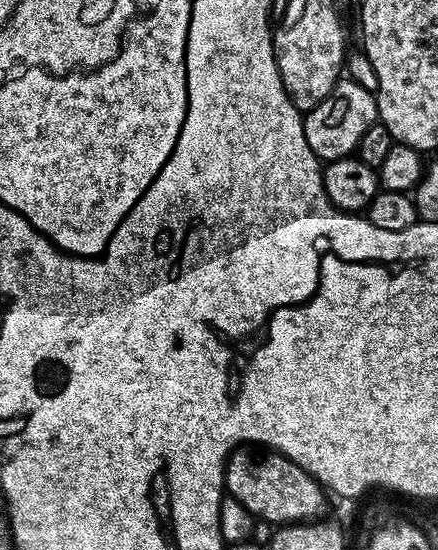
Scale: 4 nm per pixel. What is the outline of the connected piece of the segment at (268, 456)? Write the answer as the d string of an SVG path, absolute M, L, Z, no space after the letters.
M242 445L237 451L230 454L226 460L226 485L225 490L229 498L240 501L244 509L253 513L255 519L263 519L275 525L289 525L292 523L304 523L314 521L326 507L327 492L322 484L316 482L312 476L300 465L296 465L288 457L279 455L278 452L263 449L257 445Z

